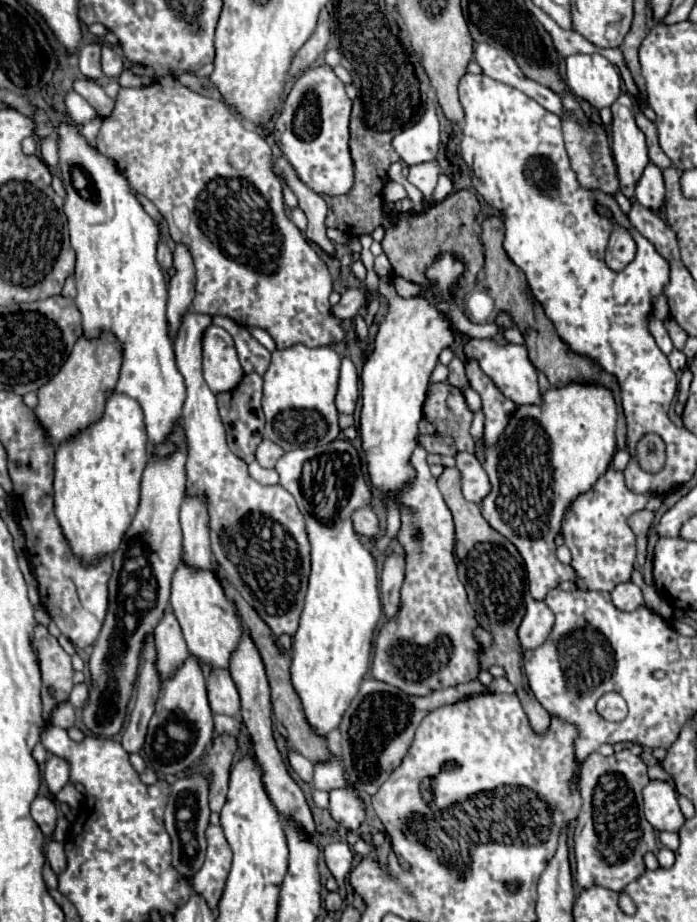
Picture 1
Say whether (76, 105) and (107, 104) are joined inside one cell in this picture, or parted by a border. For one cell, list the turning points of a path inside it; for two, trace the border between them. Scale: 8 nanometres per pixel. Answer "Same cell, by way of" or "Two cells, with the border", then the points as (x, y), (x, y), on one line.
Two cells, with the border (73, 90), (97, 110), (100, 118)

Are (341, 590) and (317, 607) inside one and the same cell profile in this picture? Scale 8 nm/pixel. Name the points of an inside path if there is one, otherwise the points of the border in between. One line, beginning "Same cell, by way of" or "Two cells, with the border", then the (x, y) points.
Same cell, by way of (323, 610)

